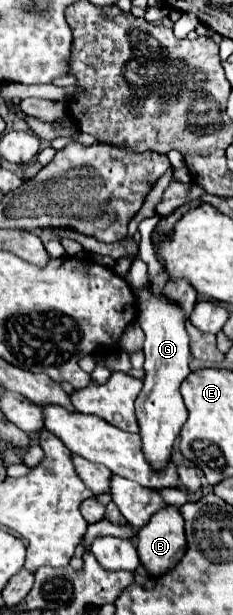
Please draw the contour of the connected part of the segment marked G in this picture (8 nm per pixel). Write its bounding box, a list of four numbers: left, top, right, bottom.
[135,295,189,471]

